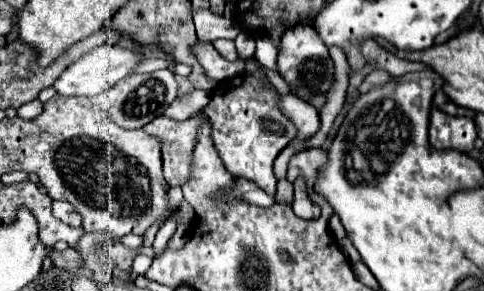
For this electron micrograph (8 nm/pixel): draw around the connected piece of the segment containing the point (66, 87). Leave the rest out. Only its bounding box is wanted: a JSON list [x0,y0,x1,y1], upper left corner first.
[53,44,141,98]

